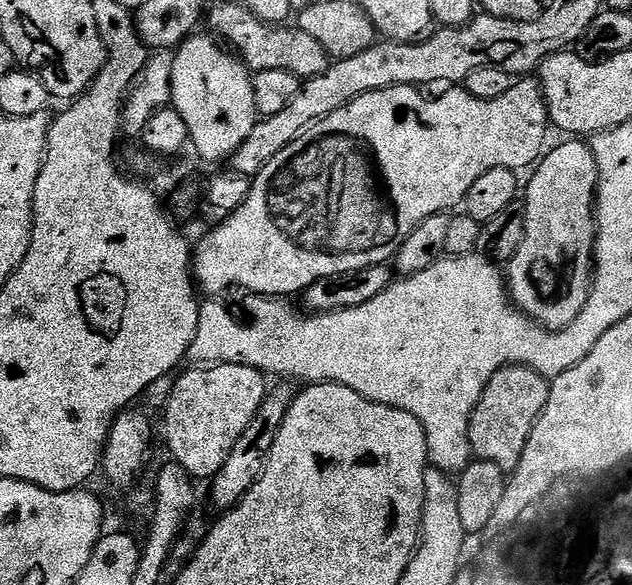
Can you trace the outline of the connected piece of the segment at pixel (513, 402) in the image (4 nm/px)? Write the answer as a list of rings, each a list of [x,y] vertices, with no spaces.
[[[505,366],[502,368],[487,384],[473,413],[473,419],[469,421],[469,443],[474,455],[482,462],[495,464],[500,470],[516,471],[523,452],[527,448],[527,440],[531,436],[535,424],[541,419],[541,413],[549,399],[550,385],[550,379],[535,372],[530,366]]]

